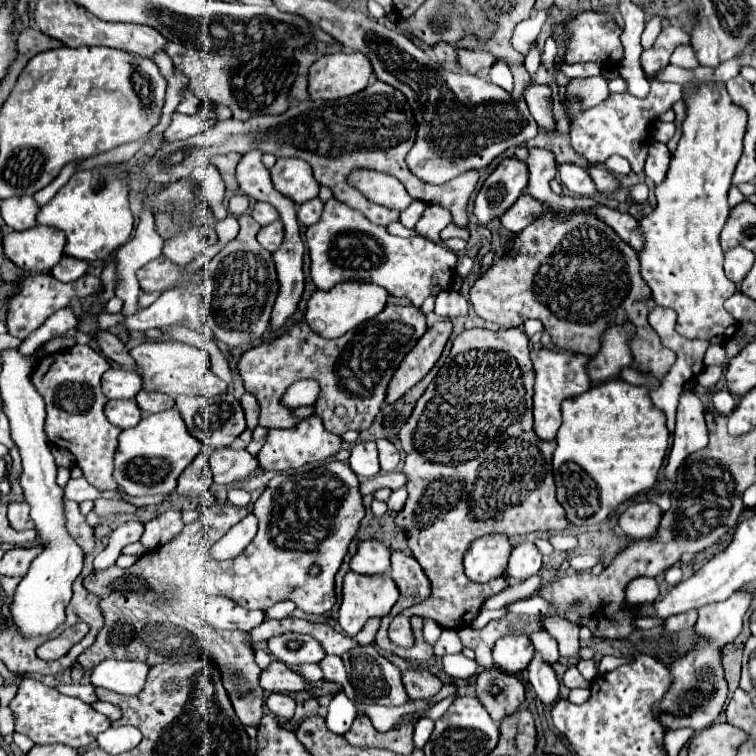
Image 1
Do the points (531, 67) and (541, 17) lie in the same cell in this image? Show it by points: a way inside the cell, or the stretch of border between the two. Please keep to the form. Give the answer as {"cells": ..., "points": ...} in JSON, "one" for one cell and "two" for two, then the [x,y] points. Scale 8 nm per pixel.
{"cells":"two","points":[[525,57],[528,55],[531,49],[531,44],[535,41],[538,41]]}

